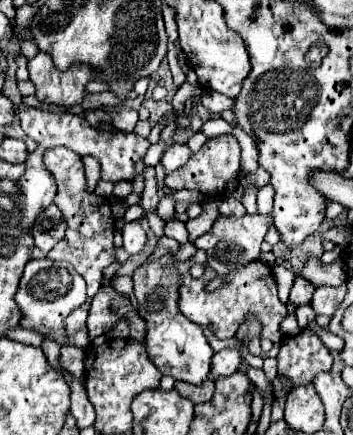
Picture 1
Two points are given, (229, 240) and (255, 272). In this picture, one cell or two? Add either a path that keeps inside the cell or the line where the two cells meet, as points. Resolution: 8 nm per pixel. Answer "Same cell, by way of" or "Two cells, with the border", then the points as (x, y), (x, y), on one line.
Two cells, with the border (223, 286), (233, 272), (248, 266), (252, 261), (259, 260)

